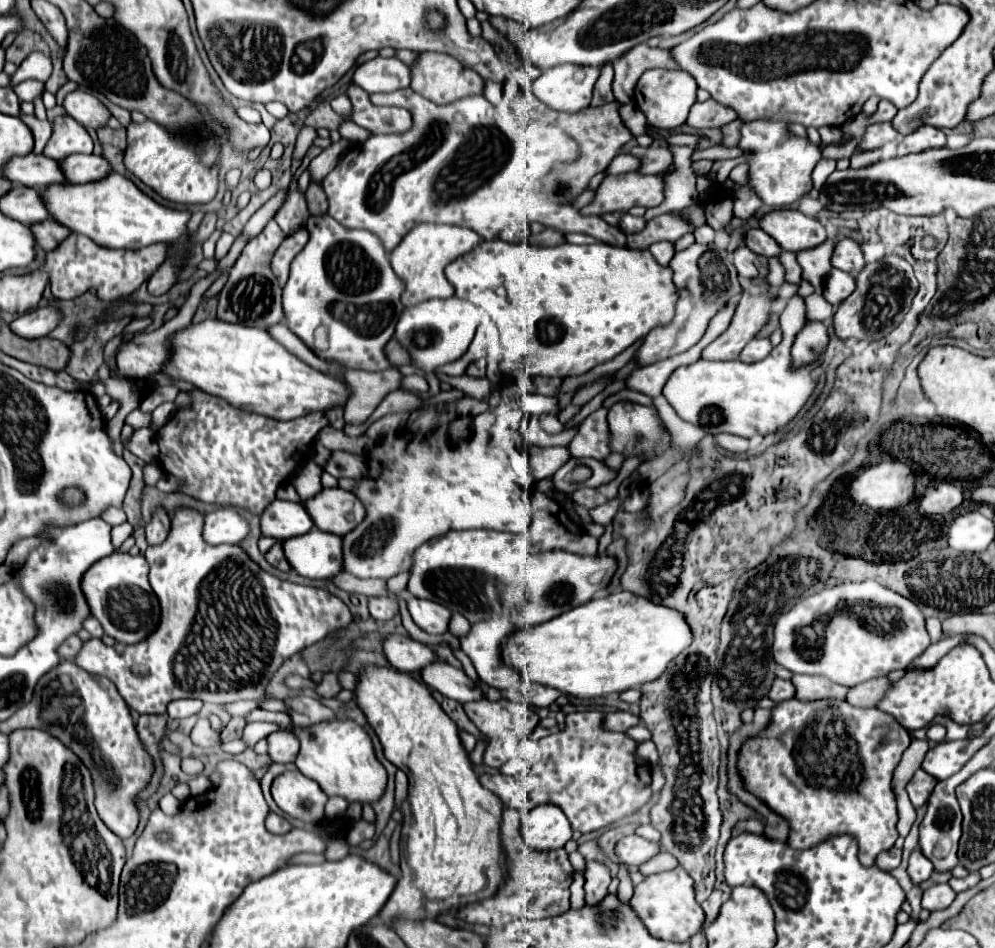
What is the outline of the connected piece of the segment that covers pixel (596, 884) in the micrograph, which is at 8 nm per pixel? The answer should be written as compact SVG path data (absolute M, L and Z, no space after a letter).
M586 862L586 872L584 872L586 884L586 902L588 904L596 904L604 898L604 894L608 892L608 884L610 884L610 870L606 864L602 862Z

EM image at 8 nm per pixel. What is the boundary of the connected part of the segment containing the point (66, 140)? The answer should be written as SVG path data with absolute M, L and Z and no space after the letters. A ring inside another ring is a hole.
M70 116L54 120L54 136L44 148L44 156L62 162L72 154L92 154L90 134Z

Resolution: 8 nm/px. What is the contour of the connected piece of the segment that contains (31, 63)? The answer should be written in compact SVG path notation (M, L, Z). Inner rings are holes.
M34 51L18 66L14 76L10 78L10 86L16 86L16 84L30 80L30 78L46 82L52 71L53 66L50 58L46 58L46 55L39 51Z

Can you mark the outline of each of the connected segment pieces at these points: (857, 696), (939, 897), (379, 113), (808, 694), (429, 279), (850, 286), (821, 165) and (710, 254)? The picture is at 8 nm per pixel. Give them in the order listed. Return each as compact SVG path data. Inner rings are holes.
M876 678L876 680L868 680L864 684L858 684L854 688L850 688L848 692L848 702L852 706L862 706L862 708L878 708L880 698L886 696L886 692L890 690L892 680L888 678Z
M936 884L928 890L924 890L924 898L922 898L922 908L934 912L934 910L944 910L952 904L954 900L954 890L948 884Z
M352 84L346 94L352 100L352 112L346 116L346 120L356 122L370 134L400 134L412 126L412 116L408 110L374 106L368 94L356 84Z
M792 676L792 684L796 686L796 698L810 702L810 700L822 700L822 698L838 698L846 700L846 690L848 686L840 686L830 682L828 678L822 676Z
M422 222L418 226L414 226L390 254L392 268L406 282L406 292L402 294L402 302L406 302L404 306L414 306L414 304L420 304L420 302L432 300L432 298L454 296L454 288L446 280L444 268L452 260L474 250L474 246L478 246L482 242L484 242L484 238L474 230L468 230L466 226L432 224L432 222Z
M832 268L830 274L824 280L822 294L834 308L838 308L854 292L854 288L856 288L856 284L854 284L852 274L846 274L846 272L838 270L838 268Z
M822 158L818 162L818 166L814 168L812 172L812 182L814 182L814 188L822 188L822 184L826 182L826 178L836 170L836 162L830 160L830 158Z
M692 244L684 252L674 254L674 258L670 260L670 268L674 272L672 280L678 290L676 312L666 326L656 326L654 330L650 330L650 334L646 334L644 344L638 348L634 356L638 360L638 366L654 364L658 360L670 358L694 346L706 332L708 322L714 318L714 314L718 314L718 310L722 310L722 306L726 306L728 300L742 290L730 254L718 248L716 244L708 244L708 246Z

